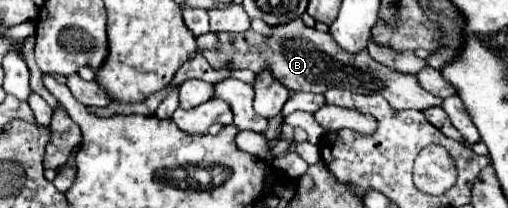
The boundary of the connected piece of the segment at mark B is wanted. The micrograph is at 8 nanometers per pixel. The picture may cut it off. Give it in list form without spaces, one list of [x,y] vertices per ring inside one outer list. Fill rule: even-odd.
[[[292,19],[284,25],[272,27],[272,35],[268,39],[250,29],[242,33],[218,35],[218,47],[214,51],[204,51],[204,57],[212,69],[250,69],[254,73],[270,69],[270,73],[292,91],[324,93],[326,89],[332,87],[344,87],[356,93],[368,95],[378,93],[396,111],[400,109],[422,111],[442,103],[440,97],[422,89],[414,75],[402,75],[398,71],[388,69],[386,65],[374,61],[368,51],[362,51],[360,55],[348,55],[348,51],[340,51],[330,33],[320,33],[314,27],[306,27],[302,19]]]

